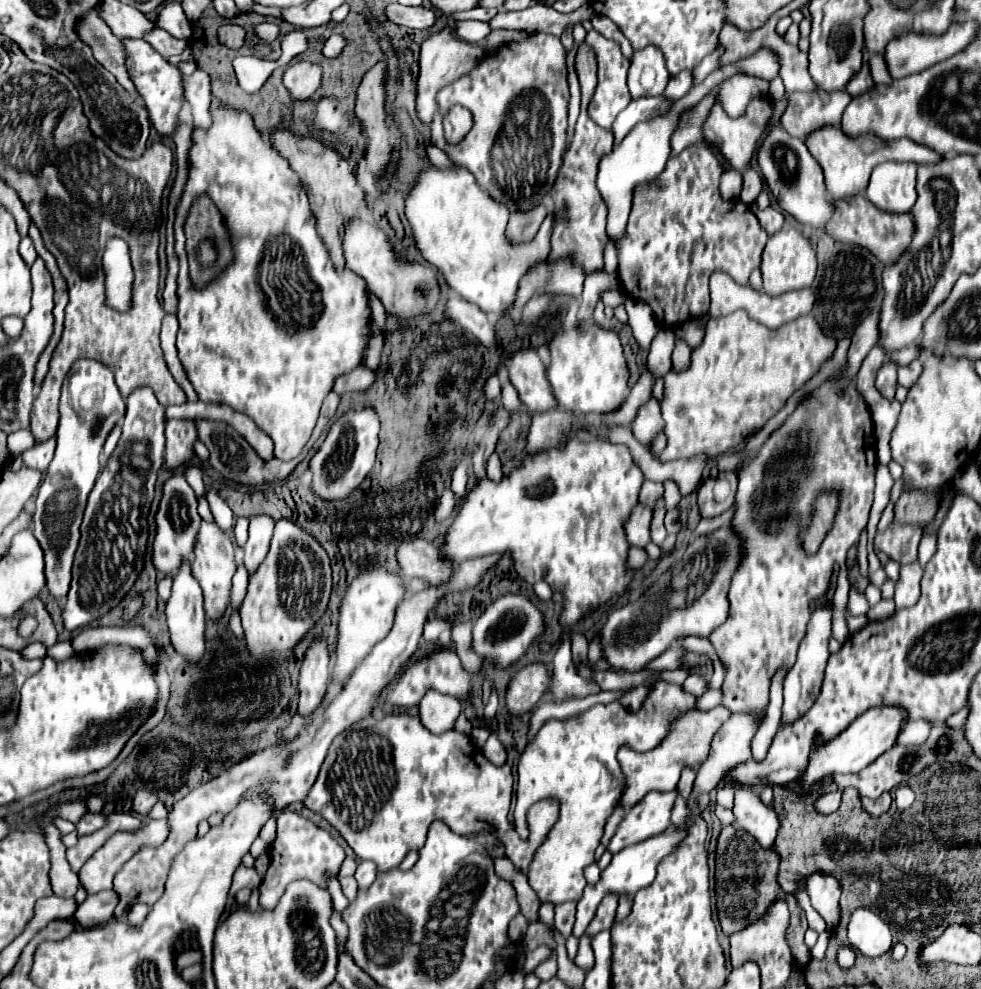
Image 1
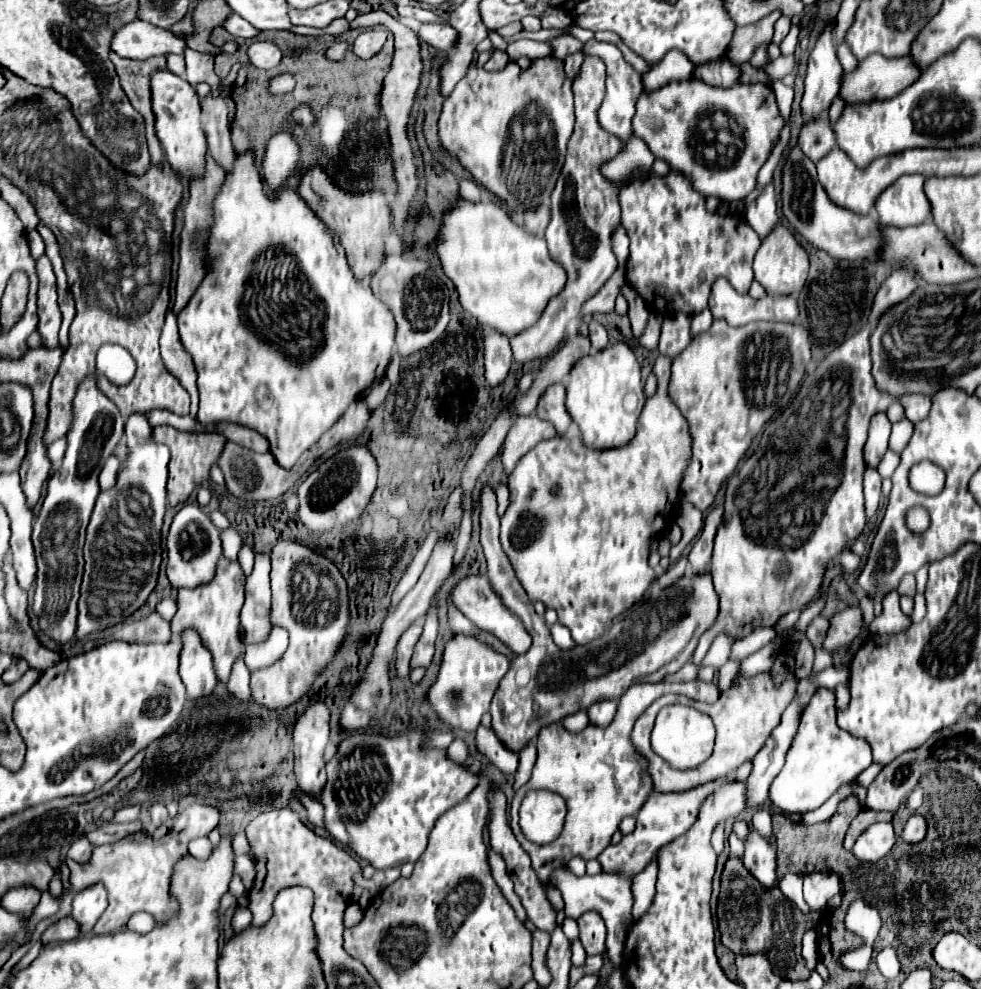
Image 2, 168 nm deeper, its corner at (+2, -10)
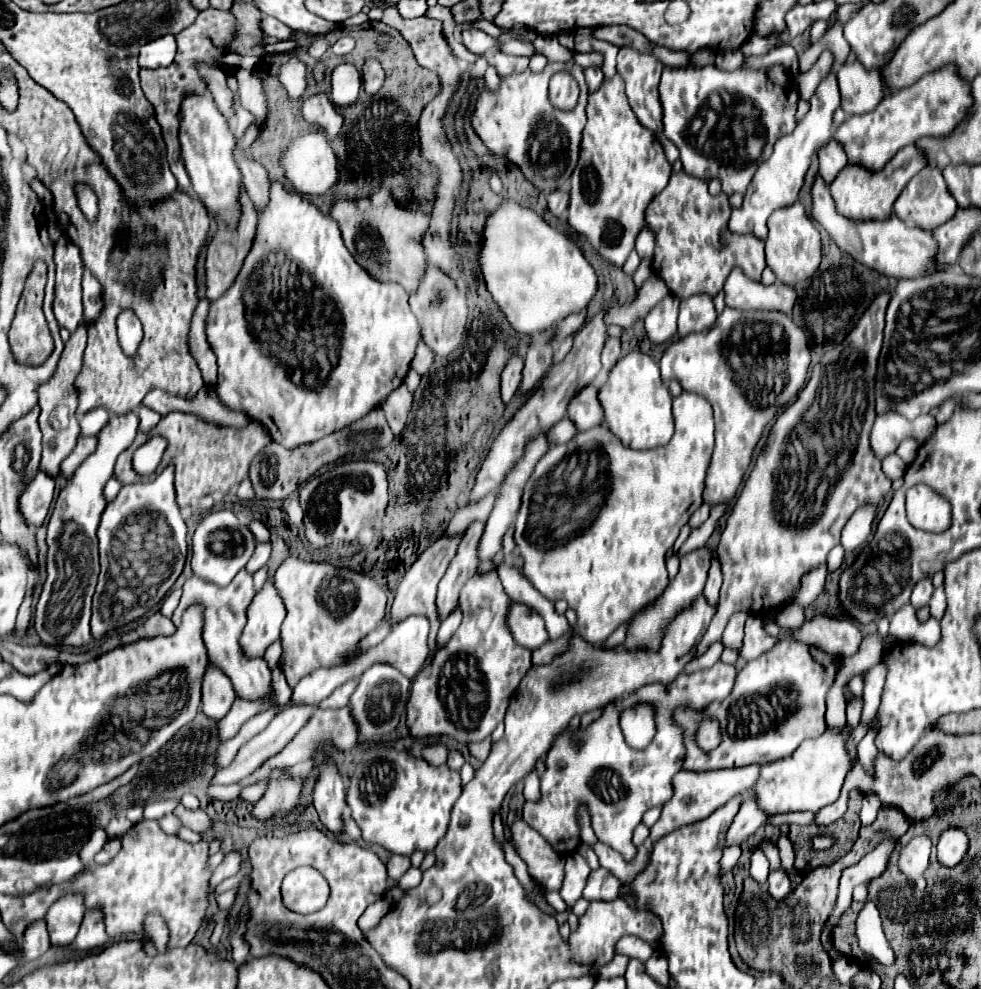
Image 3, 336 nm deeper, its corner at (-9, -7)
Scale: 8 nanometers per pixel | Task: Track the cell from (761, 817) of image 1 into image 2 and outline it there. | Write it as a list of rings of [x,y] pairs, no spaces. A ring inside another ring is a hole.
[[[750,831],[748,835],[742,861],[764,889],[772,889],[776,885],[776,849],[756,831]]]

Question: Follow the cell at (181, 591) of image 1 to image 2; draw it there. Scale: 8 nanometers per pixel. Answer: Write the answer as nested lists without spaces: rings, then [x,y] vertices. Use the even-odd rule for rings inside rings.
[[[188,629],[180,635],[184,647],[180,653],[180,677],[186,685],[190,701],[210,697],[216,687],[216,673],[212,667],[212,655],[202,645],[196,631]]]

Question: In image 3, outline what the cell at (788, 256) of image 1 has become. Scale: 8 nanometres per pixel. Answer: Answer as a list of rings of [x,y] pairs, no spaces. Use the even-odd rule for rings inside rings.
[[[795,202],[793,206],[775,210],[769,216],[767,226],[769,236],[765,240],[765,258],[767,266],[775,272],[775,276],[789,286],[795,286],[797,282],[811,278],[821,262],[821,236],[817,226],[805,214],[805,208],[799,202]]]

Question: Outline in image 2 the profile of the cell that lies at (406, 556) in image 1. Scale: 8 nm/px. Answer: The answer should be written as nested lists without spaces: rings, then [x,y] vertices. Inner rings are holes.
[[[472,575],[472,577],[462,579],[462,581],[454,587],[452,597],[454,597],[456,607],[458,607],[478,629],[492,633],[492,635],[494,635],[496,639],[500,639],[506,647],[510,647],[516,655],[522,655],[522,653],[526,653],[526,651],[530,649],[530,645],[532,645],[530,633],[524,629],[524,625],[520,623],[520,619],[518,619],[512,611],[508,611],[508,609],[504,607],[500,595],[496,595],[496,591],[492,589],[492,585],[490,585],[490,581],[488,581],[486,577],[474,577],[474,575]]]

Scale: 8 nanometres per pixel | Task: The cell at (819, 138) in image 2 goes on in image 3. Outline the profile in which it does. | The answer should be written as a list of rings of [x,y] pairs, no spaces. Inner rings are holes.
[[[829,140],[823,148],[819,148],[817,156],[819,156],[819,174],[827,184],[831,184],[829,180],[833,180],[847,166],[847,154],[837,140]]]

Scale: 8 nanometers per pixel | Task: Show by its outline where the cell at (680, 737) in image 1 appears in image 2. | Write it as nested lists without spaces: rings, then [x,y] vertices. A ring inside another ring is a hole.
[[[770,671],[766,673],[758,673],[754,677],[736,677],[732,681],[732,685],[722,691],[720,699],[714,705],[706,705],[706,703],[698,703],[692,701],[684,695],[664,695],[658,701],[654,701],[636,721],[634,731],[632,731],[632,743],[634,747],[650,761],[650,775],[654,779],[654,791],[658,793],[672,793],[672,791],[688,791],[692,787],[704,785],[706,781],[714,781],[726,775],[732,775],[742,763],[752,761],[754,755],[760,751],[760,747],[764,747],[768,735],[772,733],[772,729],[780,723],[780,717],[784,713],[784,709],[794,701],[796,697],[796,683],[798,679],[784,679],[784,683],[776,685],[772,681]],[[672,703],[684,703],[684,705],[692,705],[700,711],[704,711],[706,715],[710,715],[714,719],[716,725],[716,745],[714,745],[714,753],[710,755],[708,761],[704,761],[702,765],[694,767],[694,769],[674,769],[670,767],[668,761],[660,759],[652,747],[650,747],[650,733],[654,727],[654,719],[658,715],[658,711],[664,705],[672,705]]]

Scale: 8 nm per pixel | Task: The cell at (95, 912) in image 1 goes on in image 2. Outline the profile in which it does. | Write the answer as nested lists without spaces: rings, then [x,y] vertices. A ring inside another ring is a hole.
[[[62,917],[56,923],[52,923],[42,935],[40,941],[42,945],[50,945],[50,943],[58,943],[58,941],[72,941],[80,935],[80,927],[72,917]]]

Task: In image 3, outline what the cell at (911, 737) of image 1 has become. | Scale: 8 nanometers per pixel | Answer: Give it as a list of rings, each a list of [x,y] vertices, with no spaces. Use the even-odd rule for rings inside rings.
[[[795,812],[795,814],[783,814],[783,816],[768,817],[767,823],[772,825],[781,824],[815,824],[815,814],[813,812]]]

